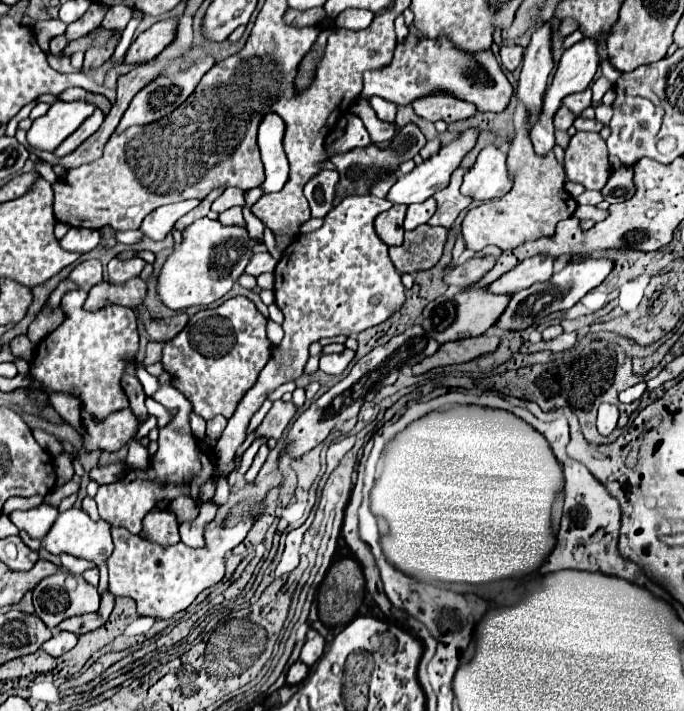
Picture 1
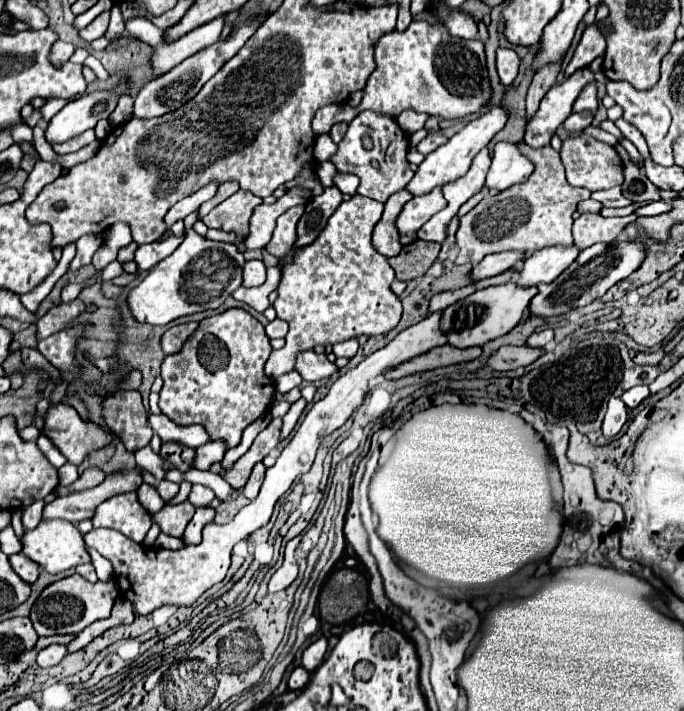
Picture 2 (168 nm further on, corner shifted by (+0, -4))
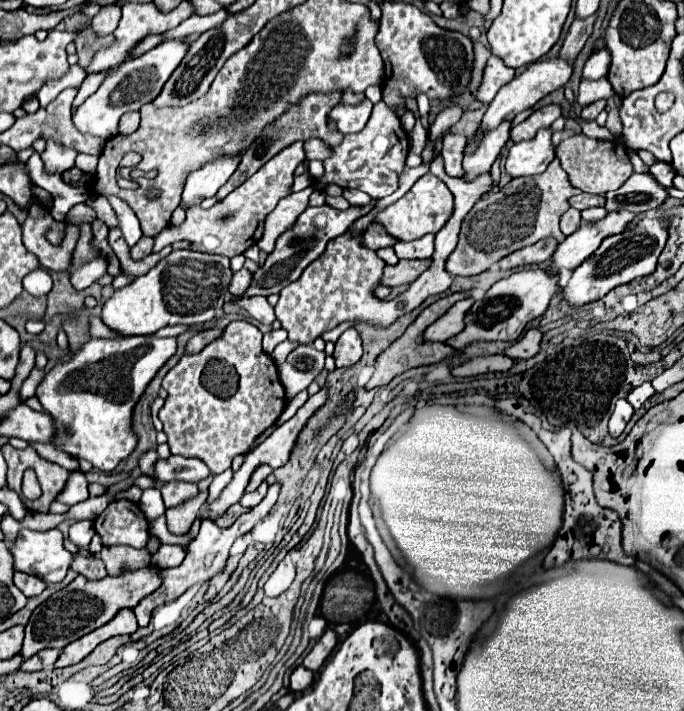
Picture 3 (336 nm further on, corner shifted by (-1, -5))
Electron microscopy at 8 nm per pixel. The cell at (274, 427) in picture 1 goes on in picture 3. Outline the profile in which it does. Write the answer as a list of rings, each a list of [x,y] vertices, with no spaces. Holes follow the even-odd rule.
[[[260,464],[254,472],[252,472],[252,478],[250,478],[250,482],[248,482],[248,486],[246,486],[246,492],[252,492],[252,490],[256,490],[256,486],[268,476],[272,472],[272,468],[268,466],[268,464]]]

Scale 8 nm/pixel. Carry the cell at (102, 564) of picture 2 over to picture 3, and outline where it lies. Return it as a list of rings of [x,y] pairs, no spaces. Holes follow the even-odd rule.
[[[82,520],[82,522],[76,522],[72,528],[70,528],[70,540],[78,546],[78,556],[84,556],[84,558],[92,558],[94,554],[88,550],[88,544],[94,536],[94,526],[92,526],[92,520]]]

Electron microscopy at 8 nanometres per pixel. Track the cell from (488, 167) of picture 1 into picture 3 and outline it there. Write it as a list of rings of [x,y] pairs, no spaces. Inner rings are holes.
[[[540,130],[536,138],[514,144],[506,158],[506,174],[510,174],[512,178],[542,174],[554,158],[550,136],[552,130]]]

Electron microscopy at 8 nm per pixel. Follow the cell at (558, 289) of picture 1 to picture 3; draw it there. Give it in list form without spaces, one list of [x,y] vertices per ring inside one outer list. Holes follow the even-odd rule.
[[[644,218],[638,222],[636,230],[626,230],[624,234],[614,234],[602,240],[600,248],[586,258],[574,272],[570,282],[560,288],[560,300],[572,308],[580,308],[588,302],[604,298],[612,288],[628,284],[636,278],[648,276],[656,268],[656,260],[666,244],[666,222],[658,218]]]

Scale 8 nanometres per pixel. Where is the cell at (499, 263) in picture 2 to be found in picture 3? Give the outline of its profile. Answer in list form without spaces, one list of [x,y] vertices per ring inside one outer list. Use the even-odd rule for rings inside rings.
[[[552,238],[544,240],[544,242],[536,242],[524,250],[516,250],[516,252],[508,254],[506,258],[502,258],[498,262],[498,268],[500,270],[514,270],[518,266],[540,264],[552,256],[552,250],[556,250],[556,242],[552,242]]]

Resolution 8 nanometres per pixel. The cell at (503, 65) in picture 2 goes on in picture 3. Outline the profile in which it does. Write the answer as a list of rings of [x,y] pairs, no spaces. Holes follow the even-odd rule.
[[[490,56],[490,60],[488,60],[488,64],[486,64],[486,70],[484,70],[484,80],[482,80],[482,86],[480,86],[478,94],[476,94],[476,98],[478,98],[480,102],[484,102],[484,104],[492,102],[494,94],[496,94],[502,86],[506,86],[514,76],[516,76],[516,70],[512,70],[510,66],[506,66],[506,64],[502,62],[502,58]]]

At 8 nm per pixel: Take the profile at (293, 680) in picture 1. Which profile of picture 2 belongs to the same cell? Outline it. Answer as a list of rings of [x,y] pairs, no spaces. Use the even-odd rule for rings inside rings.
[[[297,666],[291,672],[291,675],[288,679],[288,688],[291,691],[302,690],[305,685],[307,685],[307,681],[309,681],[309,671],[305,671],[302,666]]]

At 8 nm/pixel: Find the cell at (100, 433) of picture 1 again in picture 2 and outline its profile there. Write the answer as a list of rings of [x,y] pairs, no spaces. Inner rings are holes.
[[[65,403],[49,407],[43,421],[43,435],[49,437],[73,465],[81,465],[91,451],[113,441],[111,433],[105,433],[95,423],[85,423],[79,413]]]

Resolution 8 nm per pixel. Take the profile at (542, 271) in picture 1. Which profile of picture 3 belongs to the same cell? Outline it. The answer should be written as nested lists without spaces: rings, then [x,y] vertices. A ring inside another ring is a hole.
[[[610,212],[606,218],[594,224],[582,222],[582,226],[574,234],[566,236],[566,240],[554,250],[548,274],[560,274],[562,270],[574,270],[580,266],[606,236],[622,232],[632,218],[632,212]]]

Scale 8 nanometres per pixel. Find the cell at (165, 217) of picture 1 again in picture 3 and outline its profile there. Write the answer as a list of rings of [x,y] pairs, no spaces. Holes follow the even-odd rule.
[[[236,156],[236,158],[218,158],[214,162],[208,162],[200,170],[192,172],[188,176],[186,186],[184,186],[180,208],[196,206],[204,198],[214,196],[226,184],[226,180],[232,176],[232,172],[238,168],[238,162],[240,162],[240,156]]]

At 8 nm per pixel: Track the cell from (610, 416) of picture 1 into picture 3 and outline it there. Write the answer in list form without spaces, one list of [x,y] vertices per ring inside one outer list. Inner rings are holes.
[[[628,400],[616,402],[616,408],[614,408],[614,412],[610,416],[610,424],[608,424],[612,438],[618,438],[624,432],[624,428],[626,428],[628,420],[632,418],[632,414],[634,414],[634,408],[628,404]]]

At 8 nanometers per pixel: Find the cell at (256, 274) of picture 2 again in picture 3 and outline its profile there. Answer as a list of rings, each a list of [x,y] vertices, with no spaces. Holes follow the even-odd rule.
[[[242,268],[242,270],[234,272],[234,278],[232,278],[232,284],[230,284],[228,290],[230,290],[232,294],[240,296],[240,294],[244,294],[244,292],[248,290],[248,286],[252,284],[252,278],[254,278],[254,274],[252,274],[250,270]]]

